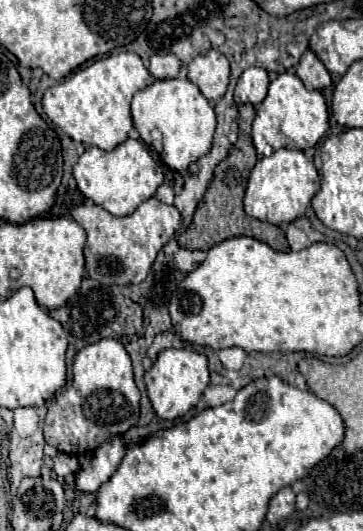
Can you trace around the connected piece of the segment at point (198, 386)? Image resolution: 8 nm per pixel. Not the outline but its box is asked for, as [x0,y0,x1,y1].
[145,348,209,420]

